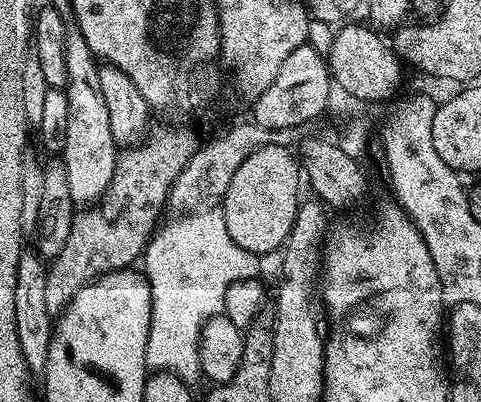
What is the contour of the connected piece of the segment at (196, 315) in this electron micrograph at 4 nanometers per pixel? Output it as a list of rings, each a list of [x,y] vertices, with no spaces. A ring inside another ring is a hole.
[[[219,209],[195,210],[193,214],[182,214],[171,220],[173,222],[165,221],[157,229],[142,255],[142,273],[152,297],[146,360],[149,371],[170,374],[174,378],[179,378],[181,382],[192,384],[195,378],[201,377],[198,344],[205,322],[224,313],[226,288],[230,288],[230,284],[238,280],[261,277],[261,259],[246,252],[246,248],[238,248],[238,244],[230,240],[230,232],[226,232],[226,220]]]

